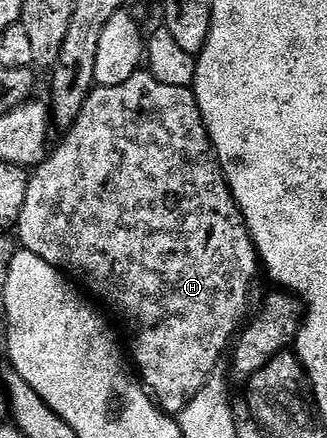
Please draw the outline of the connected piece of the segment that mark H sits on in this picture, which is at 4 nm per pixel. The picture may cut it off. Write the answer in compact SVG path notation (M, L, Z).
M140 69L133 77L129 77L129 81L121 81L121 85L96 86L89 93L77 121L64 135L67 136L64 137L63 144L56 151L54 148L34 168L32 175L35 176L28 181L27 192L24 195L22 192L17 216L17 232L19 231L19 239L23 242L20 243L22 250L41 257L41 261L66 272L76 284L84 283L93 294L103 298L104 305L123 322L123 327L127 330L131 355L139 366L137 375L143 386L154 396L161 410L172 417L178 416L187 407L187 402L207 384L207 380L218 368L215 366L218 365L223 350L225 355L229 344L236 338L244 322L243 314L247 311L247 294L250 293L251 282L255 279L255 267L257 271L255 243L251 240L239 206L235 204L235 198L227 184L227 176L223 174L219 160L211 150L211 139L203 124L194 90L191 87L162 84L146 70Z

